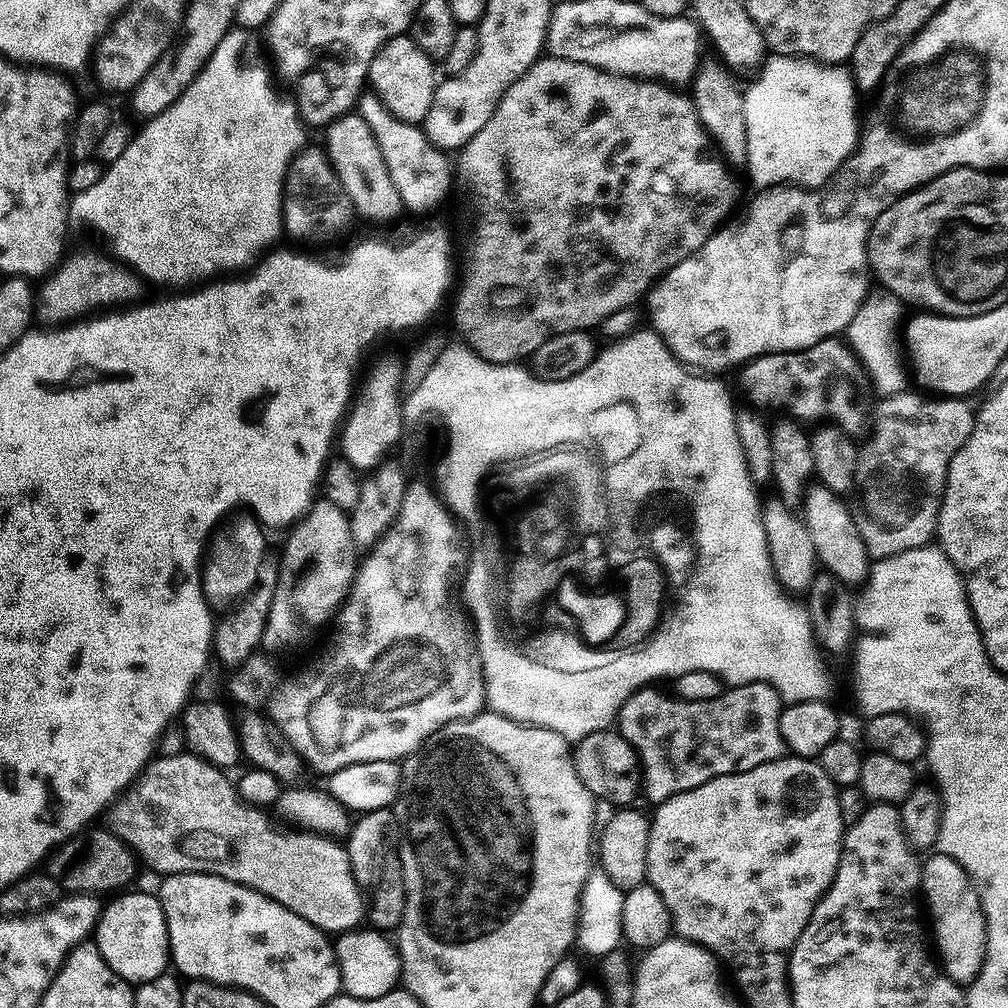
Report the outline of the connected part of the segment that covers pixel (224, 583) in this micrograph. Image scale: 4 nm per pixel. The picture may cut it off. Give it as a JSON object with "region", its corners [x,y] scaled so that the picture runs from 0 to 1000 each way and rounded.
{"region":[[[242,506],[237,508],[239,509],[233,509],[223,515],[211,529],[199,559],[198,580],[201,592],[212,607],[223,606],[232,601],[230,600],[232,596],[235,598],[243,592],[251,579],[253,581],[255,578],[256,565],[262,558],[259,548],[254,544],[249,544],[250,536],[256,530],[254,526],[256,518],[249,509]]]}

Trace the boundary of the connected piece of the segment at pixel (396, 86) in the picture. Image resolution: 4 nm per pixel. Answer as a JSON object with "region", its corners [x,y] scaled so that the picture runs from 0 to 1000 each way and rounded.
{"region":[[[408,35],[384,40],[367,62],[364,82],[368,90],[385,106],[385,111],[408,123],[417,123],[427,109],[435,82],[434,64],[410,42]]]}

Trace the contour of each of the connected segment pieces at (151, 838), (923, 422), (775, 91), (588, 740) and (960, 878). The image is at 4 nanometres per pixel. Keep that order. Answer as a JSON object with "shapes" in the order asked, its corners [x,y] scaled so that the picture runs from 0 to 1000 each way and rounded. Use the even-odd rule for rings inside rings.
{"shapes":[[[[156,749],[143,759],[142,766],[106,803],[105,820],[158,867],[172,869],[178,865],[207,865],[228,875],[242,877],[284,899],[284,903],[304,911],[304,915],[322,927],[348,925],[354,920],[362,912],[363,894],[349,866],[344,840],[313,826],[288,823],[278,826],[266,817],[259,803],[240,797],[231,775],[222,770],[225,769],[219,763],[199,750]]],[[[898,387],[893,390],[887,390],[885,393],[878,393],[872,398],[874,400],[868,402],[867,408],[863,413],[863,425],[865,421],[865,430],[861,433],[858,440],[852,441],[849,449],[849,470],[847,473],[847,489],[849,488],[849,500],[845,504],[845,512],[849,515],[851,522],[851,530],[855,530],[855,538],[859,542],[862,553],[876,554],[879,552],[890,552],[899,546],[907,546],[908,544],[918,543],[922,539],[921,536],[930,531],[931,517],[933,514],[933,497],[937,495],[937,479],[940,477],[940,463],[946,454],[946,450],[958,438],[958,435],[962,435],[964,425],[968,421],[968,409],[966,405],[960,402],[961,398],[956,395],[926,395],[924,392],[912,393],[905,387]]],[[[763,55],[756,64],[754,76],[737,88],[740,113],[740,164],[751,188],[757,188],[785,181],[795,187],[813,188],[837,166],[838,159],[849,149],[849,95],[851,88],[840,66],[814,63],[801,56]]],[[[600,724],[581,728],[581,732],[570,735],[566,748],[573,772],[592,795],[604,794],[611,798],[607,800],[623,800],[630,795],[627,793],[631,786],[633,790],[637,782],[637,759],[625,736],[621,736],[621,732],[614,725]]],[[[936,847],[925,848],[929,849],[923,850],[921,854],[918,852],[913,863],[915,893],[919,898],[919,909],[925,912],[923,929],[929,932],[936,964],[946,975],[960,978],[968,971],[976,956],[980,934],[980,920],[976,914],[972,888],[968,886],[968,878],[950,854]]]]}

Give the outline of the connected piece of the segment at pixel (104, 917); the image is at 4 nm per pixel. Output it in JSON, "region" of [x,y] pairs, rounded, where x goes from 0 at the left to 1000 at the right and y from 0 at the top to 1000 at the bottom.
{"region":[[[124,884],[116,893],[102,898],[93,922],[93,936],[104,954],[132,978],[164,967],[169,956],[167,920],[161,899],[154,888],[147,885]]]}

